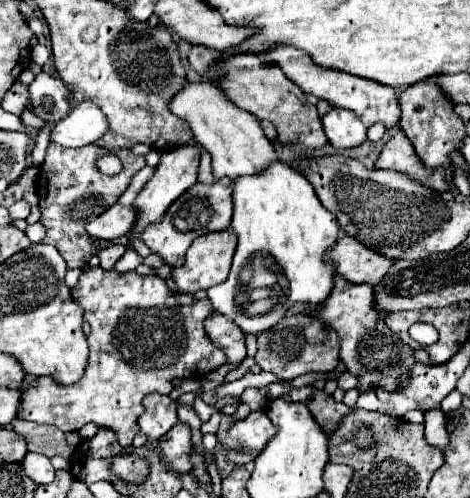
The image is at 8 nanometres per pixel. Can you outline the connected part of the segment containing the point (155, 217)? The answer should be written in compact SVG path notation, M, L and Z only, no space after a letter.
M196 143L192 145L180 145L180 147L174 147L170 151L162 151L160 155L160 165L156 167L156 173L152 175L152 179L144 185L144 189L138 193L136 201L134 201L134 207L138 209L138 219L136 219L136 225L134 229L128 233L130 241L128 245L134 247L134 251L140 255L140 257L148 257L150 255L150 249L146 245L142 245L140 241L140 233L144 231L146 225L150 223L158 223L164 215L164 211L186 191L190 189L194 183L196 183L196 173L198 173L198 165L200 165L200 151L196 149Z

